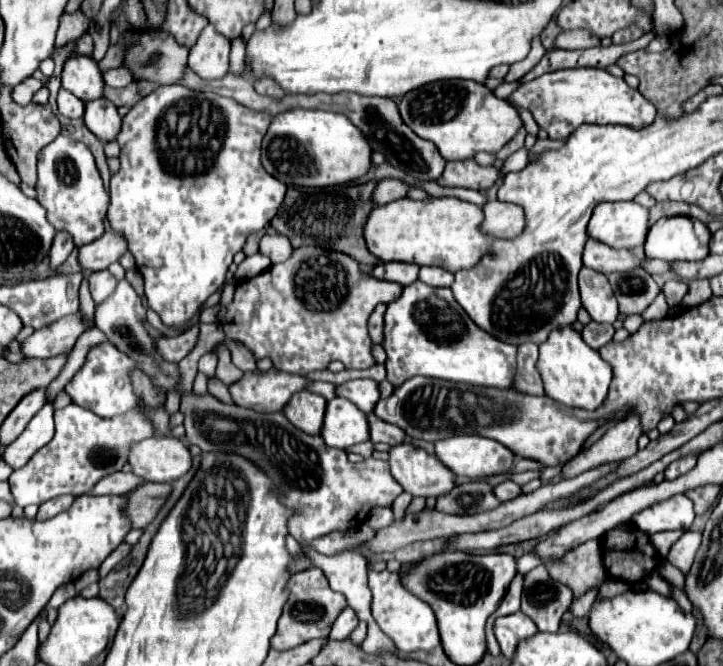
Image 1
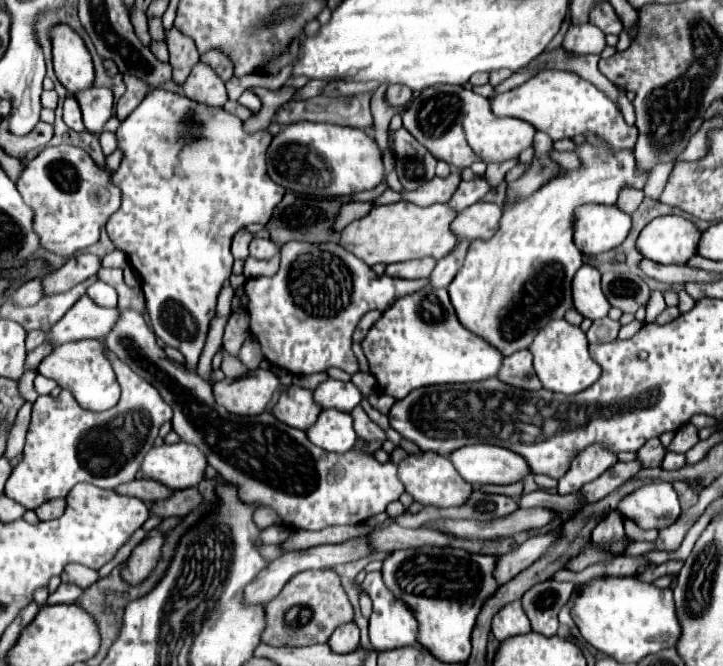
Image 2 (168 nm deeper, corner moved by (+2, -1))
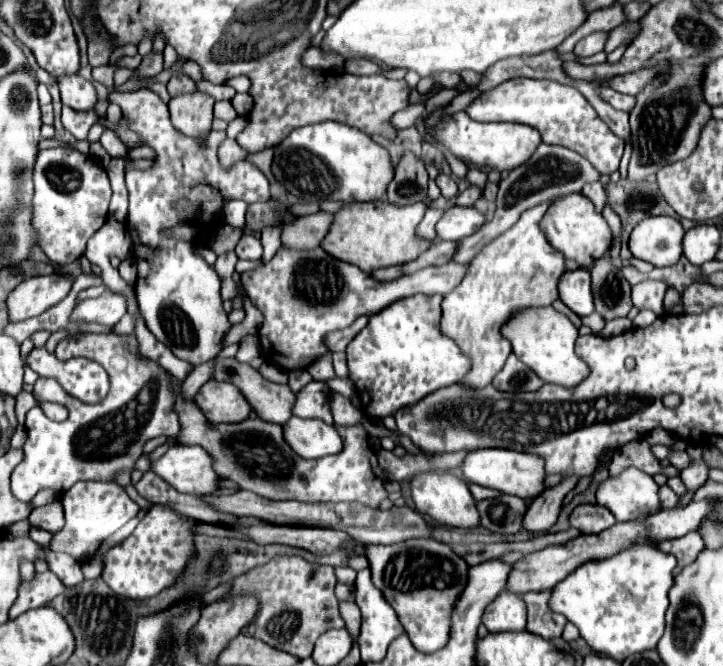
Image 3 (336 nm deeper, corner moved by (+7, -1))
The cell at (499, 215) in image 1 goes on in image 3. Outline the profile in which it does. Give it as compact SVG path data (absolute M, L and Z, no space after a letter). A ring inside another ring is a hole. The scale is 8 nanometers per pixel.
M452 206L444 212L442 220L436 224L436 232L440 240L462 240L464 236L470 236L484 224L484 214L480 214L476 208L462 208Z

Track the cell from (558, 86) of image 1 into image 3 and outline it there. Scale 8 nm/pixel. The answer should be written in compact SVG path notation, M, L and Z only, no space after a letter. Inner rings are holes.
M512 78L488 92L482 92L466 108L466 114L476 122L528 124L542 134L542 140L546 144L556 144L578 152L580 156L592 160L592 164L602 174L616 172L624 154L624 142L612 130L608 130L608 126L598 118L596 110L588 104L588 100L576 88L552 80Z

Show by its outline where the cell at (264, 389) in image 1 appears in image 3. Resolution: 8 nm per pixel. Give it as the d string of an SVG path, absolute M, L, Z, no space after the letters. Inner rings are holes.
M208 380L198 394L194 396L198 408L204 412L212 424L236 424L240 420L246 420L252 412L246 398L238 392L234 384L228 382L216 382Z

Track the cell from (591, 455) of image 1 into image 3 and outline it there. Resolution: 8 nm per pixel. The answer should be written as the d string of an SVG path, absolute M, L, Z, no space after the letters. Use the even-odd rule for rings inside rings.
M566 476L564 482L560 482L554 488L548 488L544 492L544 496L538 496L528 506L522 528L528 530L528 532L546 532L546 530L550 530L558 520L558 512L560 512L564 496L576 486L576 482L578 482L576 476Z

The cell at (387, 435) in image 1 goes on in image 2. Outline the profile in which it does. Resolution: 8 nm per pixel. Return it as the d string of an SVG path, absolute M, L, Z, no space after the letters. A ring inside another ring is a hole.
M357 406L351 412L351 416L353 416L353 428L355 428L359 438L363 438L365 442L375 442L375 440L385 442L387 440L385 430L379 428L375 422L371 422L371 418L365 414L365 410L361 406Z

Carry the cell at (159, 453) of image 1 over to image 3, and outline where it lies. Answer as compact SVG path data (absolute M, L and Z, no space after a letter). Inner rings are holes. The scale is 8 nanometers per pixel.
M170 446L168 452L152 464L152 472L172 484L178 492L208 496L220 490L222 476L214 472L212 456L200 446Z

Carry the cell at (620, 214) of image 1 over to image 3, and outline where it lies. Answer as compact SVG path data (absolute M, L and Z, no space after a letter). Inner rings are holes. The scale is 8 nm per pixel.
M568 194L558 196L544 214L544 220L540 222L540 230L544 232L546 240L564 254L564 258L574 260L580 268L588 266L590 262L604 256L604 252L610 246L612 234L602 214L594 210L594 204L584 194Z

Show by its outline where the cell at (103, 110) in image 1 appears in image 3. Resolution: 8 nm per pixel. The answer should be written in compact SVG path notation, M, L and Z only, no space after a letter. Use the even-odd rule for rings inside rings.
M80 74L58 78L58 86L60 86L64 106L70 106L72 110L80 110L80 112L92 110L96 106L96 100L98 100L96 90Z

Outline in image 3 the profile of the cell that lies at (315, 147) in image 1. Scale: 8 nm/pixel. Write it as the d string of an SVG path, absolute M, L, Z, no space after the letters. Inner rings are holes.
M320 122L296 128L274 148L272 172L276 180L302 202L380 200L386 194L388 180L394 176L388 150L358 128L342 122Z

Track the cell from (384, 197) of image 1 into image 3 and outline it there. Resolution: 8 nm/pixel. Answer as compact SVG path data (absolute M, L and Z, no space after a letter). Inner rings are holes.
M316 212L282 224L282 248L316 248L332 224L332 214Z

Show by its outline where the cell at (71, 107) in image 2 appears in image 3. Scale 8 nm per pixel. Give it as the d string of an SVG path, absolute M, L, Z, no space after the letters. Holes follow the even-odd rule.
M68 106L62 108L62 124L64 128L78 140L86 140L88 130L98 122L98 114L92 112L76 112Z

